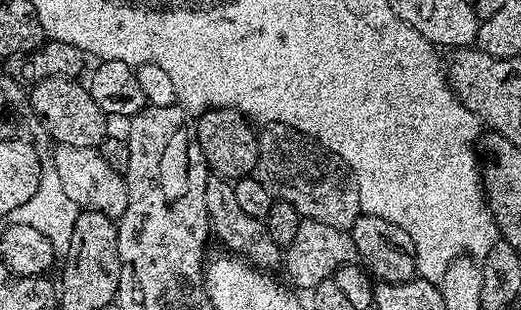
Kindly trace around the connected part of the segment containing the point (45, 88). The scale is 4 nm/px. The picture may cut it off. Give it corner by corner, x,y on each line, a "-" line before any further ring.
46,79
35,83
31,91
31,111
39,118
47,135
56,144
98,148
108,138
109,117
93,101
90,90
82,82
73,79

